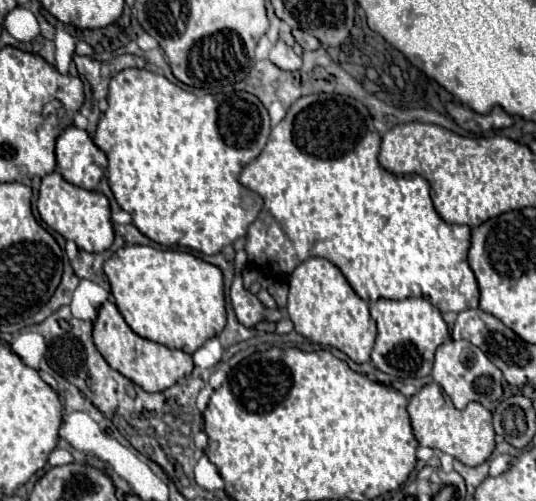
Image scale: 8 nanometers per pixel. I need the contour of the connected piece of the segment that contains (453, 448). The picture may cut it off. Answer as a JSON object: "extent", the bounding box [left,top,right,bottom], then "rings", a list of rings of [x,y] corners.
{"extent":[407,382,495,466],"rings":[[[435,382],[425,384],[415,396],[409,398],[407,412],[411,418],[413,434],[421,446],[441,450],[451,454],[465,466],[483,464],[495,448],[495,430],[491,424],[491,412],[485,410],[479,402],[471,402],[465,410],[457,410],[443,388]]]}

